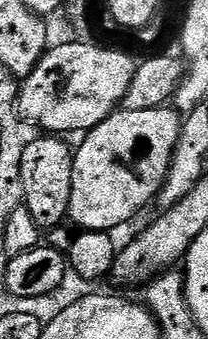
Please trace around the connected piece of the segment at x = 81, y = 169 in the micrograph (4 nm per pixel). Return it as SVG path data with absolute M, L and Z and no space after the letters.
M125 107L119 108L117 111L110 114L108 119L104 119L99 123L95 129L89 130L81 138L82 146L77 146L74 149L74 166L72 167L72 195L70 196L70 211L68 214L69 220L75 221L79 226L79 230L85 231L91 229L92 231L100 231L105 233L107 231L115 231L121 227L125 221L130 221L146 204L153 202L157 198L158 192L162 190L162 185L166 182L166 176L170 170L172 163L172 155L176 147L176 139L180 139L182 134L183 118L180 116L177 109L173 107L151 107L148 109L128 109Z

